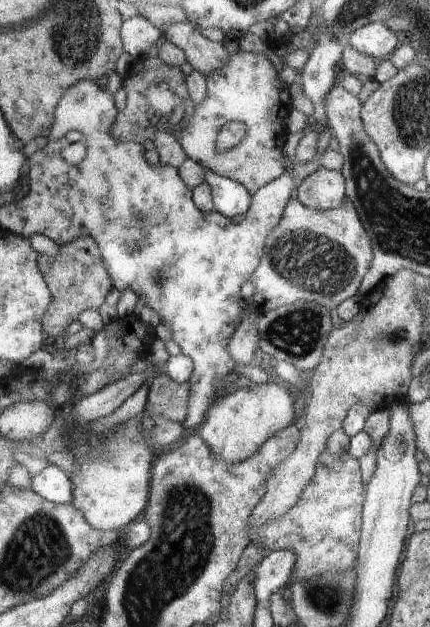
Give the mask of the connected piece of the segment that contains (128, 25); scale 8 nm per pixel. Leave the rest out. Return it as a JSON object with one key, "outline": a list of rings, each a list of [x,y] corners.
{"outline":[[[137,16],[124,22],[122,37],[126,51],[134,59],[134,62],[137,62],[146,57],[149,50],[166,35],[147,18]]]}

